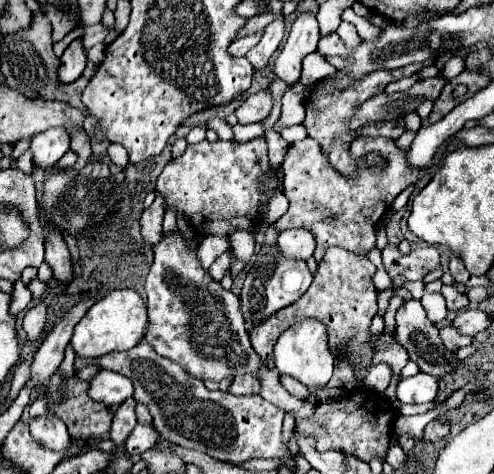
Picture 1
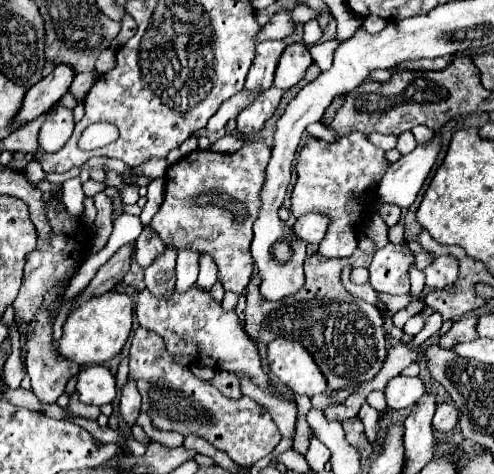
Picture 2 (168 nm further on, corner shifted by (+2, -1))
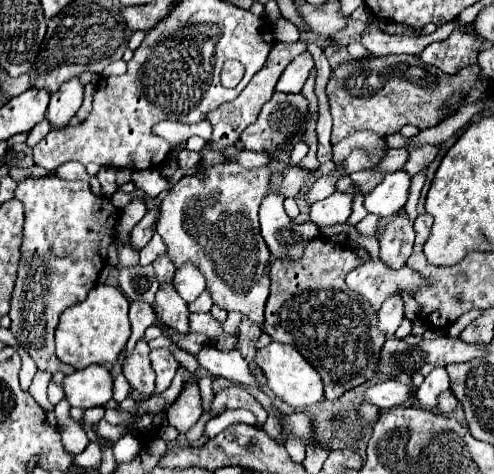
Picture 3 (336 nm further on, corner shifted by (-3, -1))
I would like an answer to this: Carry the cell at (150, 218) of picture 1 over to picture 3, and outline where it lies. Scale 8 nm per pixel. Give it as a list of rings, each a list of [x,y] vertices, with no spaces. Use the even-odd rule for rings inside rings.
[[[160,256],[152,266],[156,270],[156,276],[158,276],[158,282],[160,284],[166,284],[166,282],[170,282],[174,278],[176,268],[174,268],[174,264],[170,264],[170,258],[168,256]]]

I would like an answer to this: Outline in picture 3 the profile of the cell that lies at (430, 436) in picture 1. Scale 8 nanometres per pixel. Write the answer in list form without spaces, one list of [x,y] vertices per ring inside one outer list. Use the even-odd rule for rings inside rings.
[[[446,390],[446,392],[442,392],[442,394],[438,396],[438,410],[440,410],[442,414],[454,412],[456,404],[458,404],[458,400],[456,400],[456,396],[454,396],[450,390]]]

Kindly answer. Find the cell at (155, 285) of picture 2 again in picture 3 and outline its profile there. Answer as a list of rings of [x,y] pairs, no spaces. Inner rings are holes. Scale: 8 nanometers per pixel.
[[[168,284],[166,288],[158,290],[156,296],[156,312],[162,316],[162,320],[166,320],[166,324],[174,330],[178,330],[180,334],[188,334],[190,326],[188,326],[188,306],[186,302],[174,292],[172,284]]]

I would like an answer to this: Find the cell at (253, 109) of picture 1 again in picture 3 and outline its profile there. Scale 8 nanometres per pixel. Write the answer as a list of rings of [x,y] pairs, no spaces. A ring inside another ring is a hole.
[[[274,92],[272,100],[264,104],[258,120],[254,124],[250,124],[246,128],[246,132],[242,132],[240,140],[244,144],[246,150],[254,150],[254,152],[276,152],[276,150],[286,150],[288,144],[294,142],[292,136],[300,136],[304,134],[302,126],[308,118],[308,100],[302,94],[284,94],[284,92]]]

